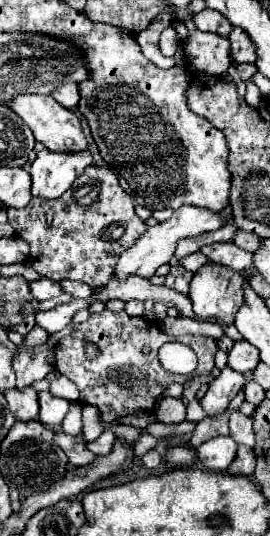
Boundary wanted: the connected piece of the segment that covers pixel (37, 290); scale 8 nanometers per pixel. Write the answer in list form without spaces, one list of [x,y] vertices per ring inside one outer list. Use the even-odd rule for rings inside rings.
[[[41,278],[41,280],[37,280],[37,282],[29,282],[29,288],[31,288],[31,294],[33,294],[39,302],[49,300],[49,298],[57,298],[57,296],[63,292],[61,284],[55,282],[55,280],[49,280],[49,278]]]

